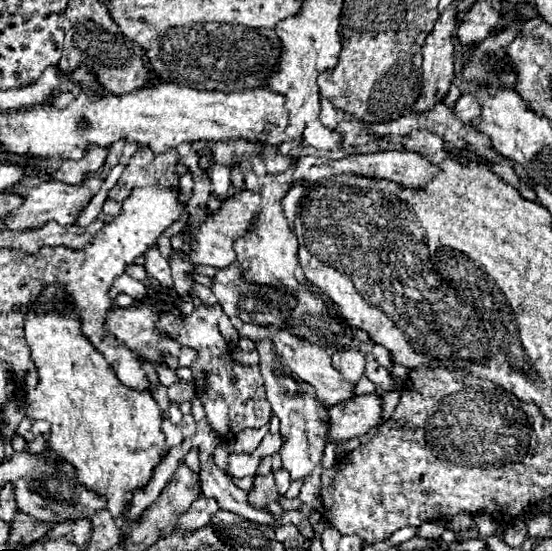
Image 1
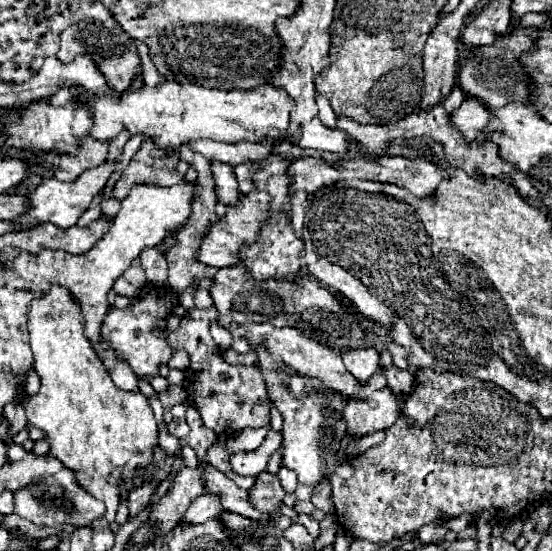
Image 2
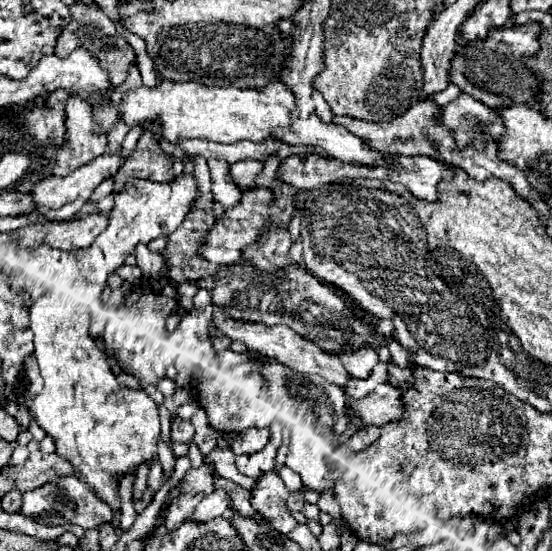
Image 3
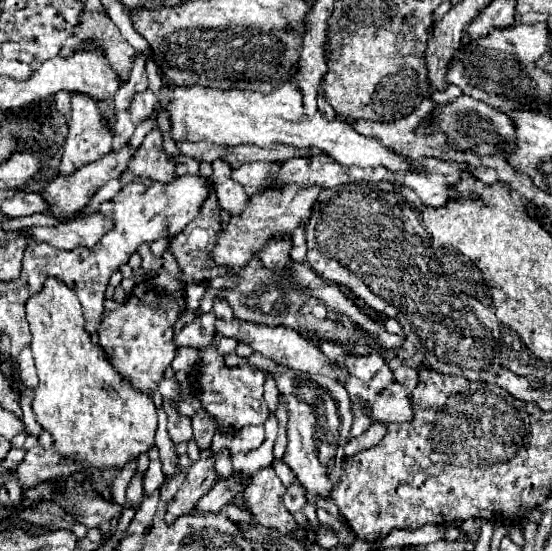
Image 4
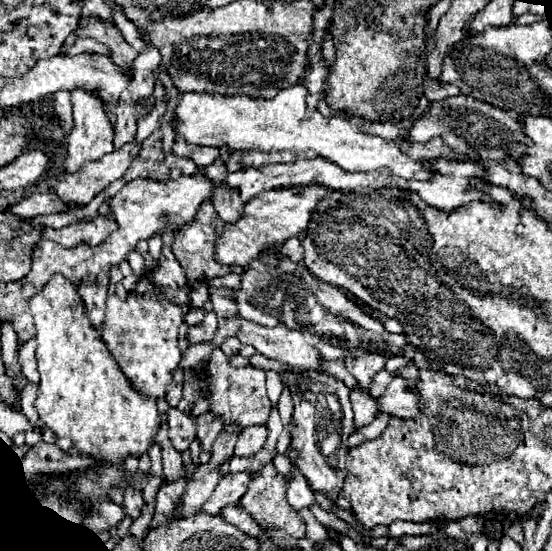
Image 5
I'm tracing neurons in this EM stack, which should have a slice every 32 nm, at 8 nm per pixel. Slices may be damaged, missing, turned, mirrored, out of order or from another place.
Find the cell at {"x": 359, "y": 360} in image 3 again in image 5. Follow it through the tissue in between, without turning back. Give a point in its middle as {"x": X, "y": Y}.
{"x": 364, "y": 367}

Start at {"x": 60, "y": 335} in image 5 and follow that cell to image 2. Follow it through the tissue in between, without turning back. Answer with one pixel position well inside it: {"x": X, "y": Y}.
{"x": 106, "y": 436}

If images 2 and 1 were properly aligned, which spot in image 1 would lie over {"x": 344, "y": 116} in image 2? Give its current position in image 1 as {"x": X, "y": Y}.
{"x": 347, "y": 115}

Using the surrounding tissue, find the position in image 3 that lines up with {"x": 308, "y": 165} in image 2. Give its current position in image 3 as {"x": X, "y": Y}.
{"x": 304, "y": 163}

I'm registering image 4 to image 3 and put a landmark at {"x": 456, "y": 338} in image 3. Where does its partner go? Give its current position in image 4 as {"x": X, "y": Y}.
{"x": 460, "y": 340}

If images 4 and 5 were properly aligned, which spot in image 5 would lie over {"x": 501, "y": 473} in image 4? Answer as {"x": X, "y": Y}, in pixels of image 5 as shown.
{"x": 500, "y": 472}

